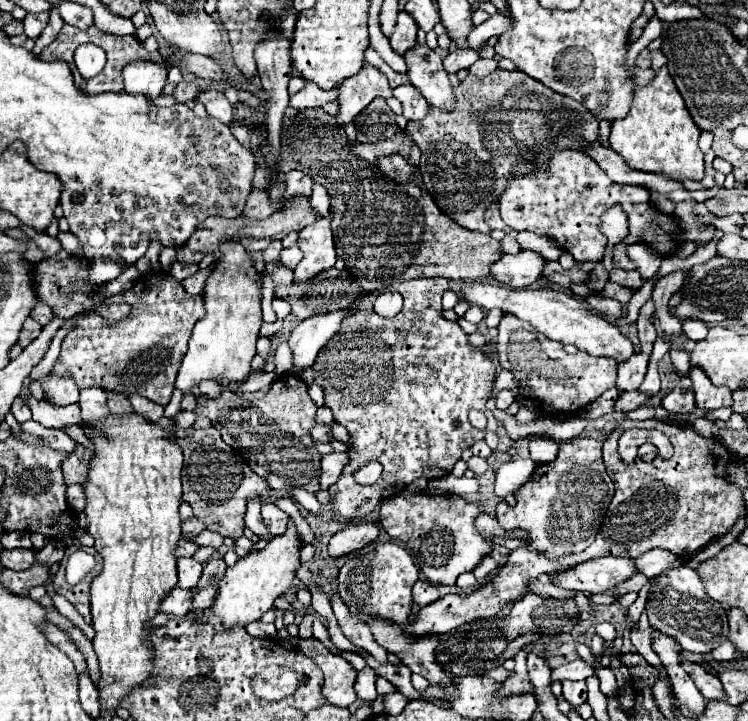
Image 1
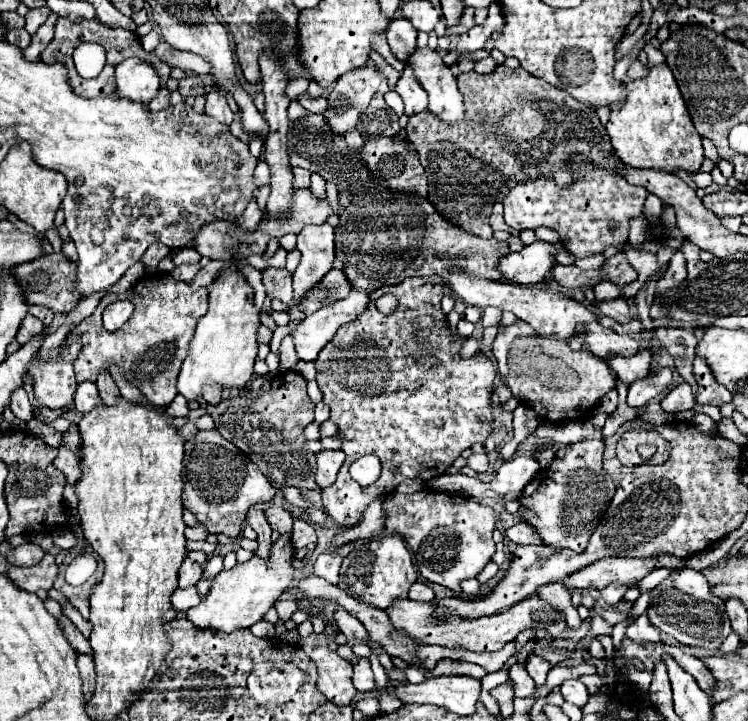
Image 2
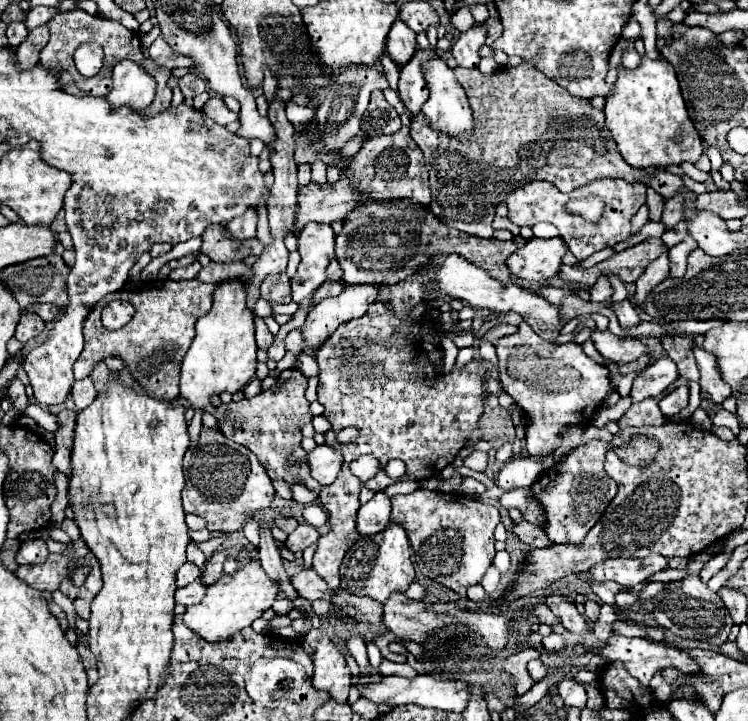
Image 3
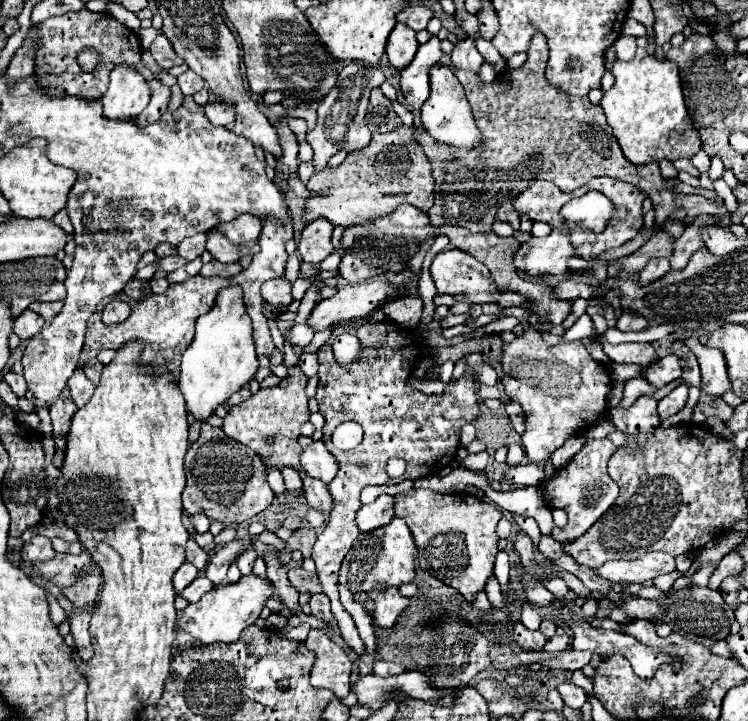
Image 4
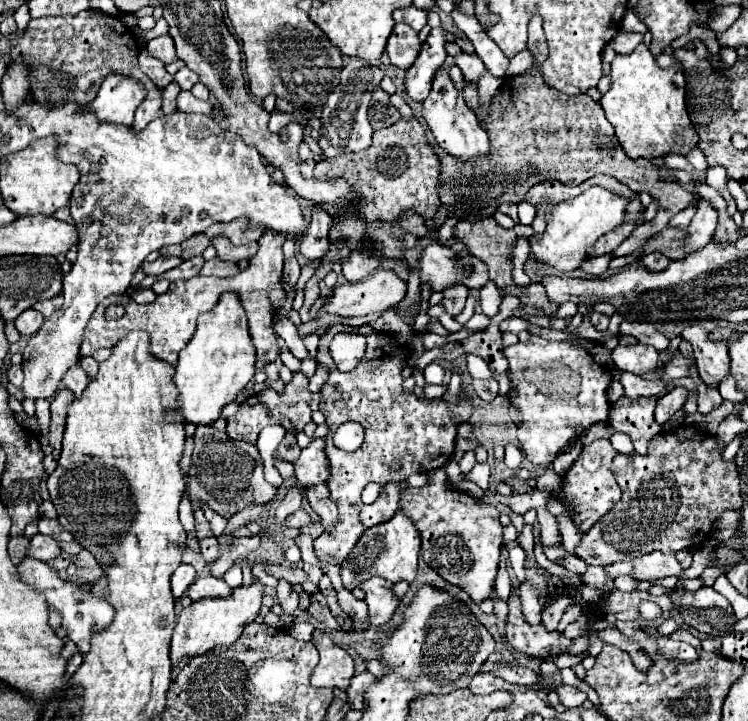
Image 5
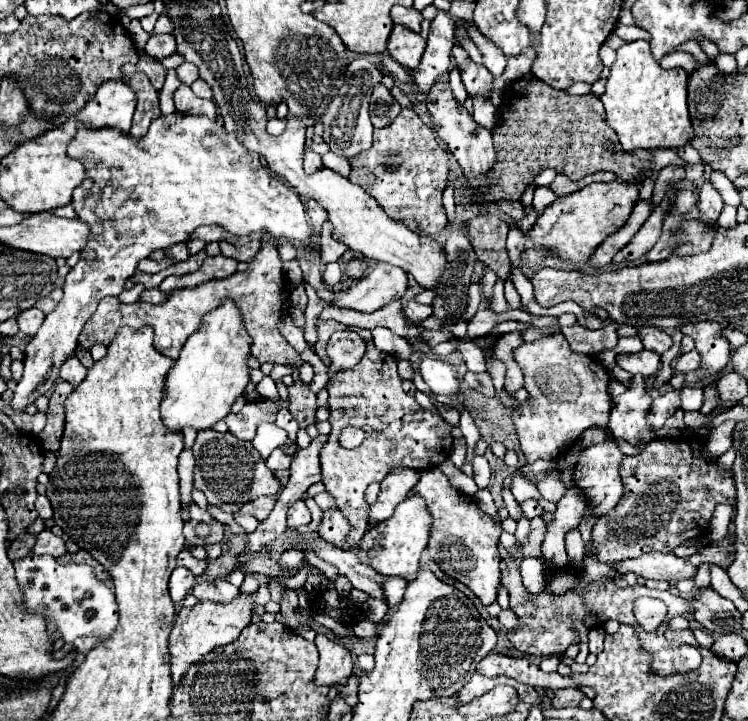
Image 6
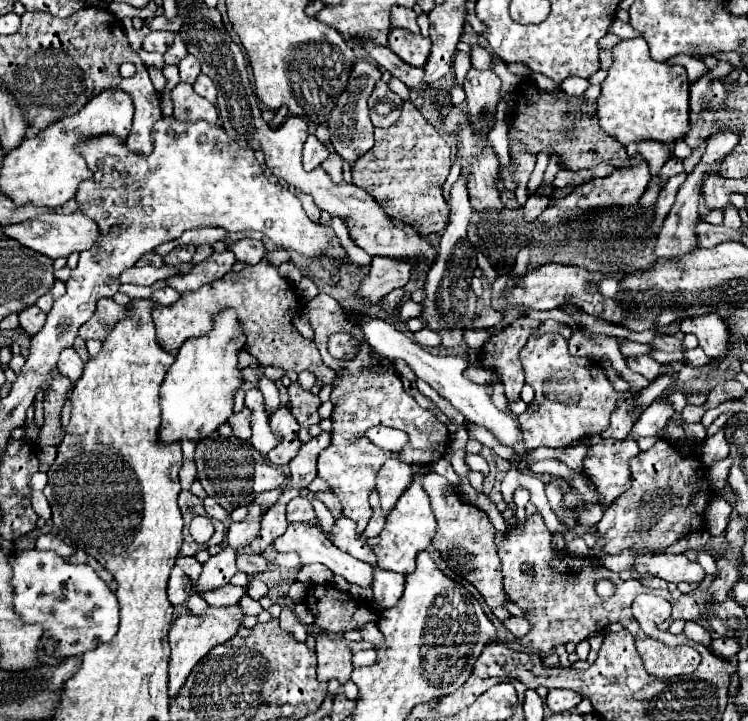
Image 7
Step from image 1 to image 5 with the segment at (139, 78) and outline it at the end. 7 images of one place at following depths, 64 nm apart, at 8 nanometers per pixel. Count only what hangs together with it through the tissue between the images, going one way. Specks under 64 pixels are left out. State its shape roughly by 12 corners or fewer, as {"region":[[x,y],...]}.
{"region":[[110,74],[90,104],[100,122],[132,126],[146,88]]}

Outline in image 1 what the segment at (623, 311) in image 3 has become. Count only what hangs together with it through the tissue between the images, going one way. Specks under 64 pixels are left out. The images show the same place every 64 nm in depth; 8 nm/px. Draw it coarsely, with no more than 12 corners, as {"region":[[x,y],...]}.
{"region":[[598,294],[586,296],[592,310],[608,318],[622,316],[618,300],[600,298]]}

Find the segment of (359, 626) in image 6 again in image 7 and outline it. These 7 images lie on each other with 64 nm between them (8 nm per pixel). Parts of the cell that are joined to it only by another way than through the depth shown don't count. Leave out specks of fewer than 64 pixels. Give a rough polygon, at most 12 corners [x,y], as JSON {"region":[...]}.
{"region":[[366,624],[360,634],[366,642],[380,646],[384,640],[376,624]]}

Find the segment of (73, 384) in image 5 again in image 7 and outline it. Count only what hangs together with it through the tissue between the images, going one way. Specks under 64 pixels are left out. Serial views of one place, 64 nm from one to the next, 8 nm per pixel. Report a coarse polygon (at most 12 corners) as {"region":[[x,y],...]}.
{"region":[[66,348],[58,360],[58,372],[76,382],[84,362],[74,348]]}

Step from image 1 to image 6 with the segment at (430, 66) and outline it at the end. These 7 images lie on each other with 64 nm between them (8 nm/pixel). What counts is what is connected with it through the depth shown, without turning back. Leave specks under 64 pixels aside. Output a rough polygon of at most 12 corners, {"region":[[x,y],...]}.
{"region":[[448,82],[426,108],[438,140],[464,176],[496,162],[492,132],[456,102]]}

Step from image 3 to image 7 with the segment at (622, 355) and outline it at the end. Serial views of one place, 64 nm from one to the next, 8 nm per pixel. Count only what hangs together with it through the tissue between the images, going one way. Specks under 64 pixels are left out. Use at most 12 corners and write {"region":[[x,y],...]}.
{"region":[[628,356],[626,366],[648,380],[662,374],[662,366],[650,356]]}

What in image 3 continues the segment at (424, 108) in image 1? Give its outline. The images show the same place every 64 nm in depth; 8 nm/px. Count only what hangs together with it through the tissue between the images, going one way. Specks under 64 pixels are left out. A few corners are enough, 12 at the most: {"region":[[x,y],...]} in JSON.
{"region":[[418,50],[400,70],[398,94],[410,114],[428,100],[420,62],[436,52]]}

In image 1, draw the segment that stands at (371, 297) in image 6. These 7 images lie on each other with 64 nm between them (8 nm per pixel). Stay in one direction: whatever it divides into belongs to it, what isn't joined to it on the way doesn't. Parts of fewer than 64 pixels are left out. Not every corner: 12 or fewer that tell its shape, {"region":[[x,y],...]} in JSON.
{"region":[[350,310],[312,316],[288,338],[294,374],[314,364]]}

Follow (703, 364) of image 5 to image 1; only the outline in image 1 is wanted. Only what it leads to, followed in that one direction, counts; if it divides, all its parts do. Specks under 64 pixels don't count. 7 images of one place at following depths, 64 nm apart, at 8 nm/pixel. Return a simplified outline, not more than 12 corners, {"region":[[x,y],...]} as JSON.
{"region":[[690,370],[696,406],[716,410],[732,406],[726,386],[714,386],[700,370]]}

